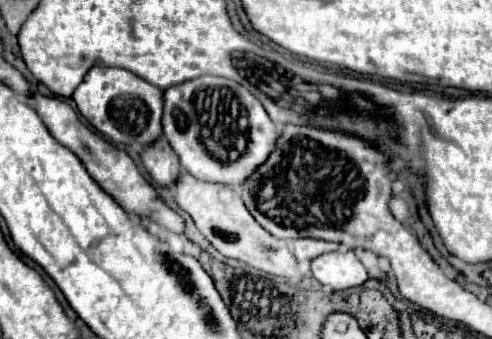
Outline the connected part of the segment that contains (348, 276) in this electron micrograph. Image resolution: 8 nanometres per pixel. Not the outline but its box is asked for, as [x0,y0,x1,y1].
[313,251,369,289]

